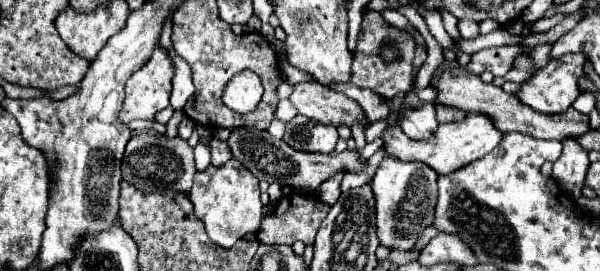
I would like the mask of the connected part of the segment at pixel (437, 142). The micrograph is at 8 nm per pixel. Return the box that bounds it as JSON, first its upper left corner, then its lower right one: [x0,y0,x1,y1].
[383,115,501,175]

